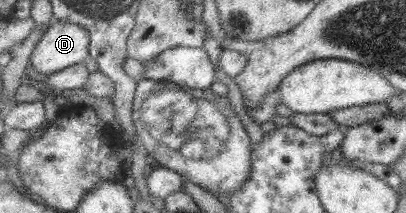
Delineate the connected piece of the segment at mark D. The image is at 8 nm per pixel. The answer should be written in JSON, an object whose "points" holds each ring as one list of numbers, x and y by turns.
{"points":[[55,21,32,56,32,65,48,77,75,64,82,64,91,56,92,35,87,28,77,23]]}

